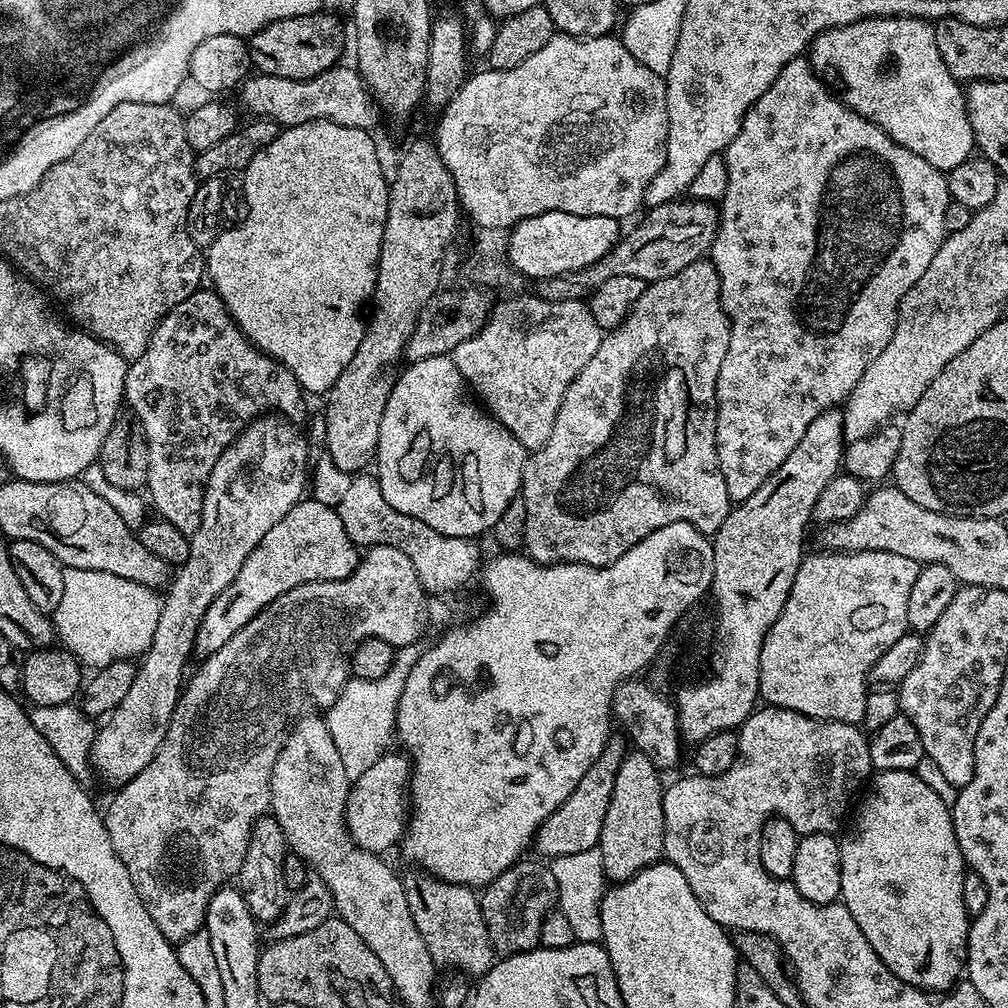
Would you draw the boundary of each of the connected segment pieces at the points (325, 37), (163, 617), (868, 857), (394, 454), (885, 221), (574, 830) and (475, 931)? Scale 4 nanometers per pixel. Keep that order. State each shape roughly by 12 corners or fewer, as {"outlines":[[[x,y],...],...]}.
{"outlines":[[[328,10],[252,33],[257,73],[309,80],[341,63],[344,40]],[[279,415],[222,450],[126,698],[96,729],[108,784],[150,766],[196,631],[270,526],[305,499]],[[882,772],[840,840],[840,900],[902,982],[965,971],[952,809]],[[451,355],[390,390],[374,475],[394,510],[491,533],[526,449]],[[791,60],[710,259],[728,499],[886,350],[948,177]],[[609,739],[570,798],[542,822],[541,857],[599,845],[626,755]],[[423,870],[403,877],[433,960],[473,978],[494,953],[480,896]]]}

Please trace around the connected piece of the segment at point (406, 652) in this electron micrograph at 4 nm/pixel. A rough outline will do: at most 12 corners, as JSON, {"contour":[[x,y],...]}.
{"contour":[[429,645],[395,651],[378,679],[350,678],[326,719],[353,779],[394,740],[410,671]]}

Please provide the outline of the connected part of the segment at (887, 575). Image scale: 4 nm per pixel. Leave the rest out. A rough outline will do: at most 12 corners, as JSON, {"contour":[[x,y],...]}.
{"contour":[[805,555],[765,705],[859,725],[921,565]]}

